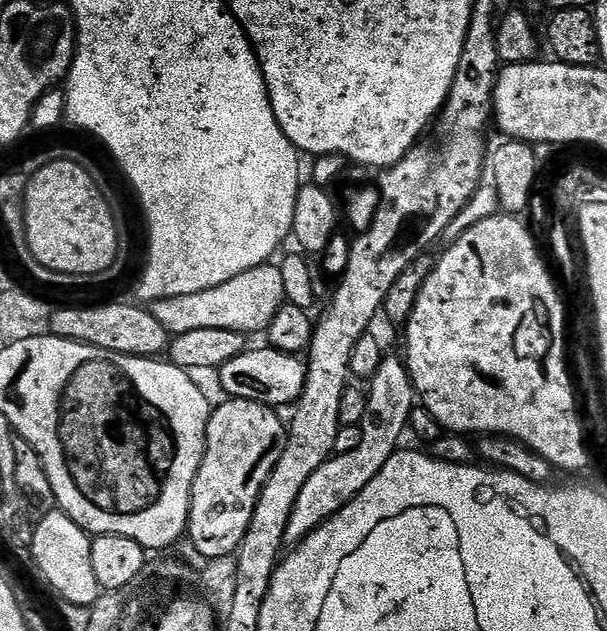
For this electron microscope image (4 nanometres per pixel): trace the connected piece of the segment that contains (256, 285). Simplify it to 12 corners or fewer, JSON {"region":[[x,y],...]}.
{"region":[[267,263],[203,290],[153,300],[170,335],[265,332],[286,301]]}

